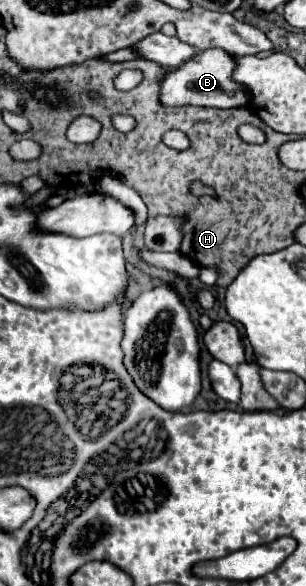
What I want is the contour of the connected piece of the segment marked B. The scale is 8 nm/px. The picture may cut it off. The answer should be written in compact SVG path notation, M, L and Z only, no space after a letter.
M212 48L212 50L200 50L184 64L170 68L160 84L160 104L162 106L210 106L210 108L240 108L250 102L250 94L244 86L232 82L232 68L234 60L228 52Z

